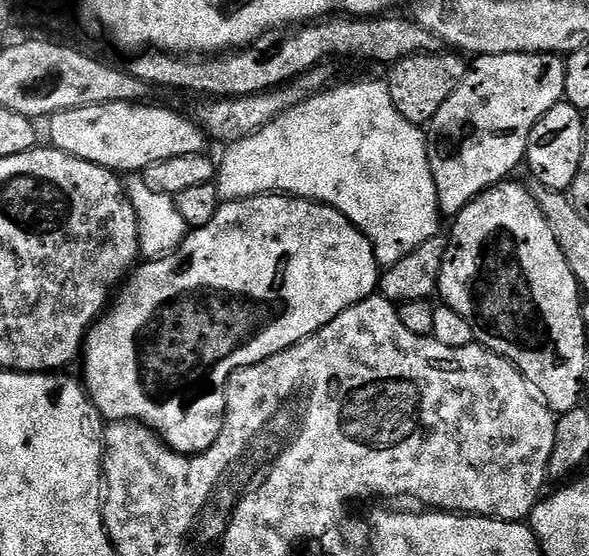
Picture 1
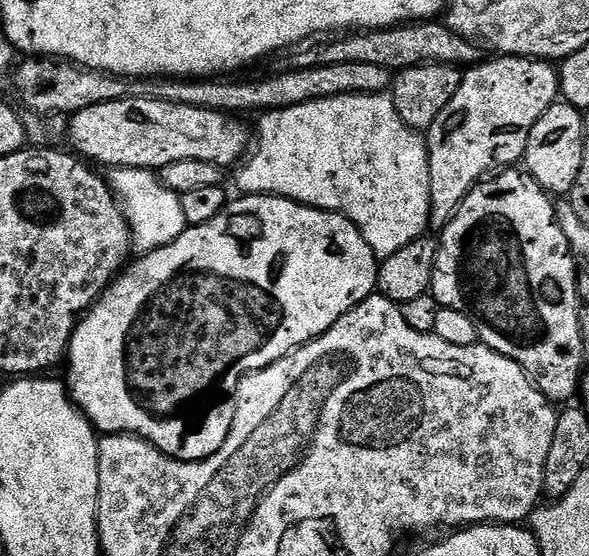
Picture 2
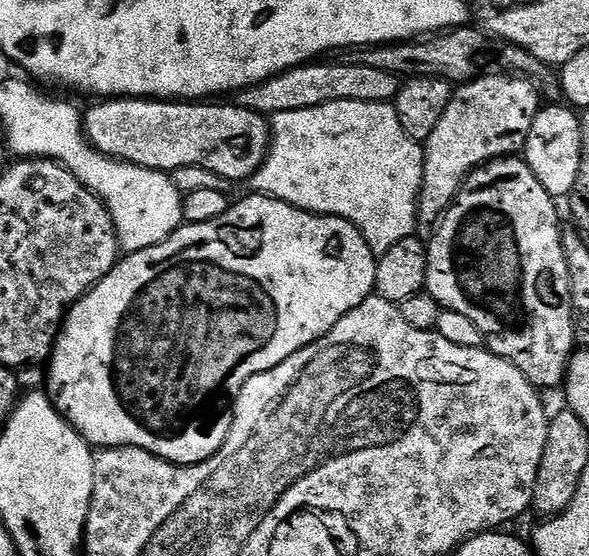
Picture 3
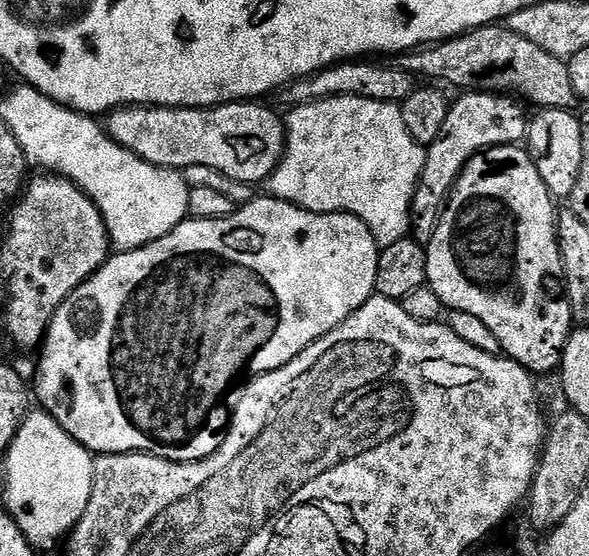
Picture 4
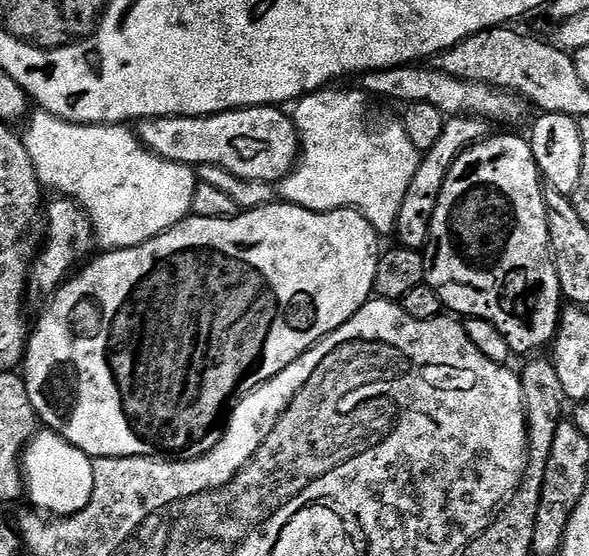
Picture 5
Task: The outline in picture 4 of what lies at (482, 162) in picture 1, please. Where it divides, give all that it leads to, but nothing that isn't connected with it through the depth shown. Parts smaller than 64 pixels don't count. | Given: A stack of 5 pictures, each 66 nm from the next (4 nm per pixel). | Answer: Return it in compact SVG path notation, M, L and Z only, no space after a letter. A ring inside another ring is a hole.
M468 90L457 96L460 97L451 101L446 122L442 122L438 138L427 145L420 181L414 190L412 205L408 208L411 239L425 246L434 238L434 230L448 202L448 193L452 191L466 162L490 148L501 148L507 144L519 145L528 134L529 113L524 113L525 105L517 102L511 95L487 90Z

